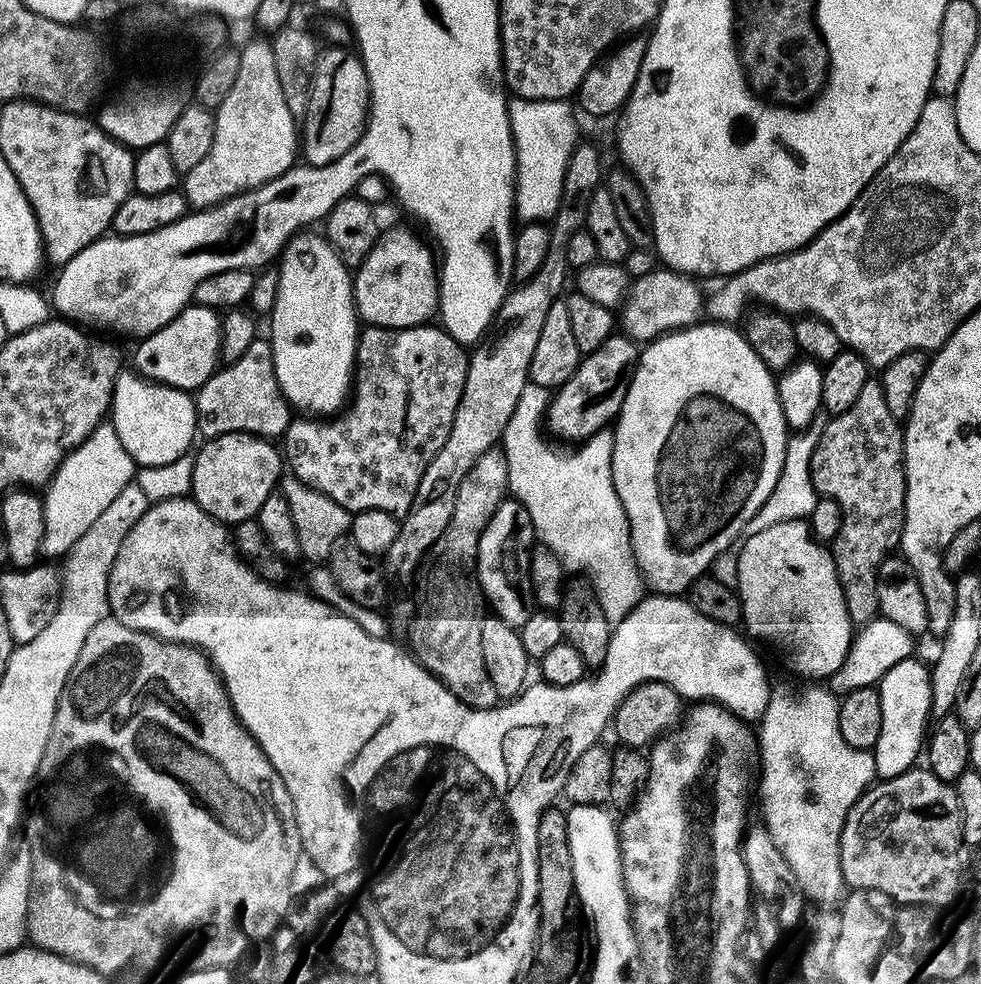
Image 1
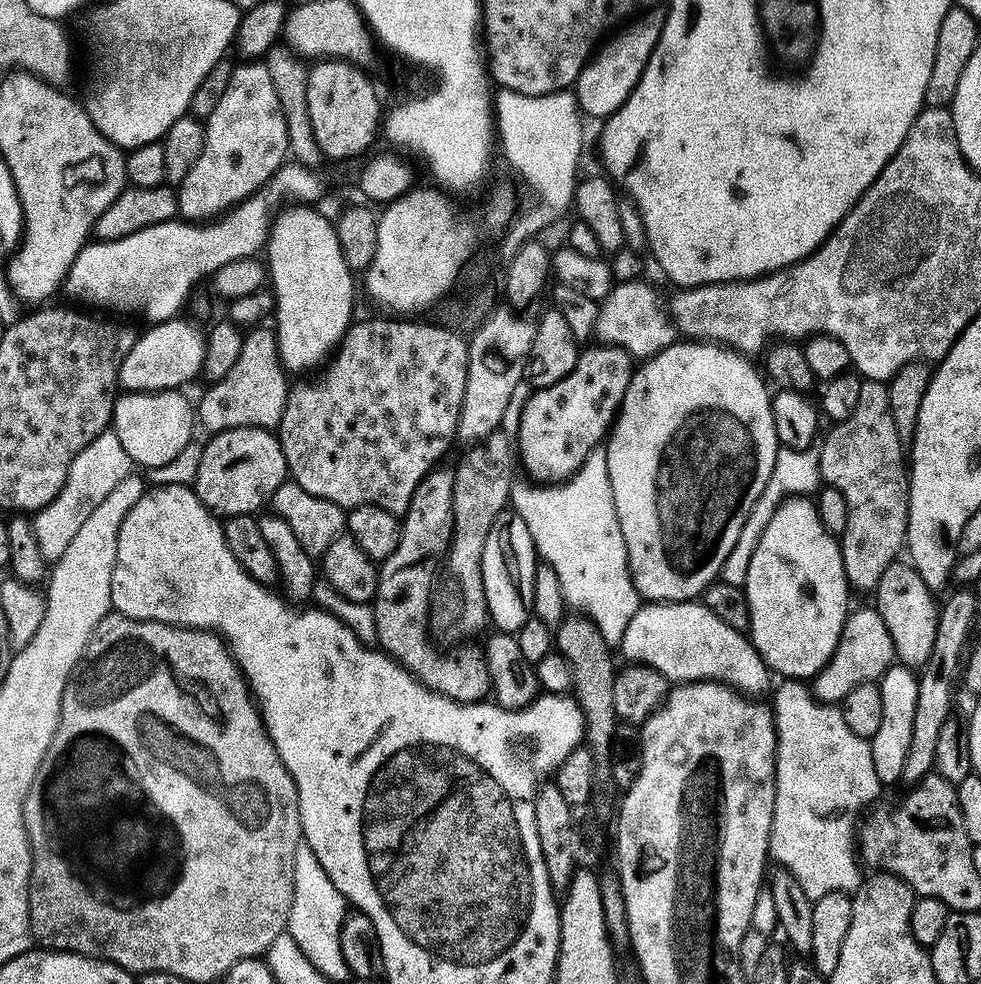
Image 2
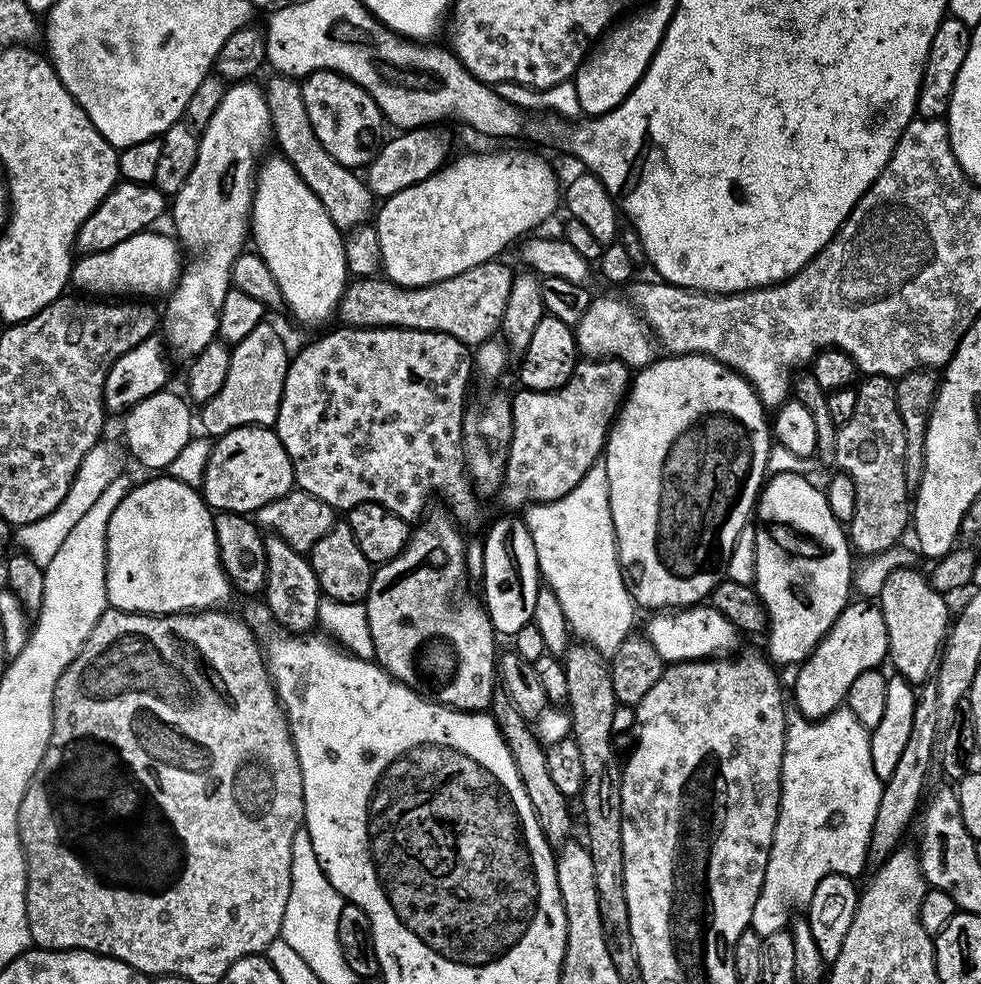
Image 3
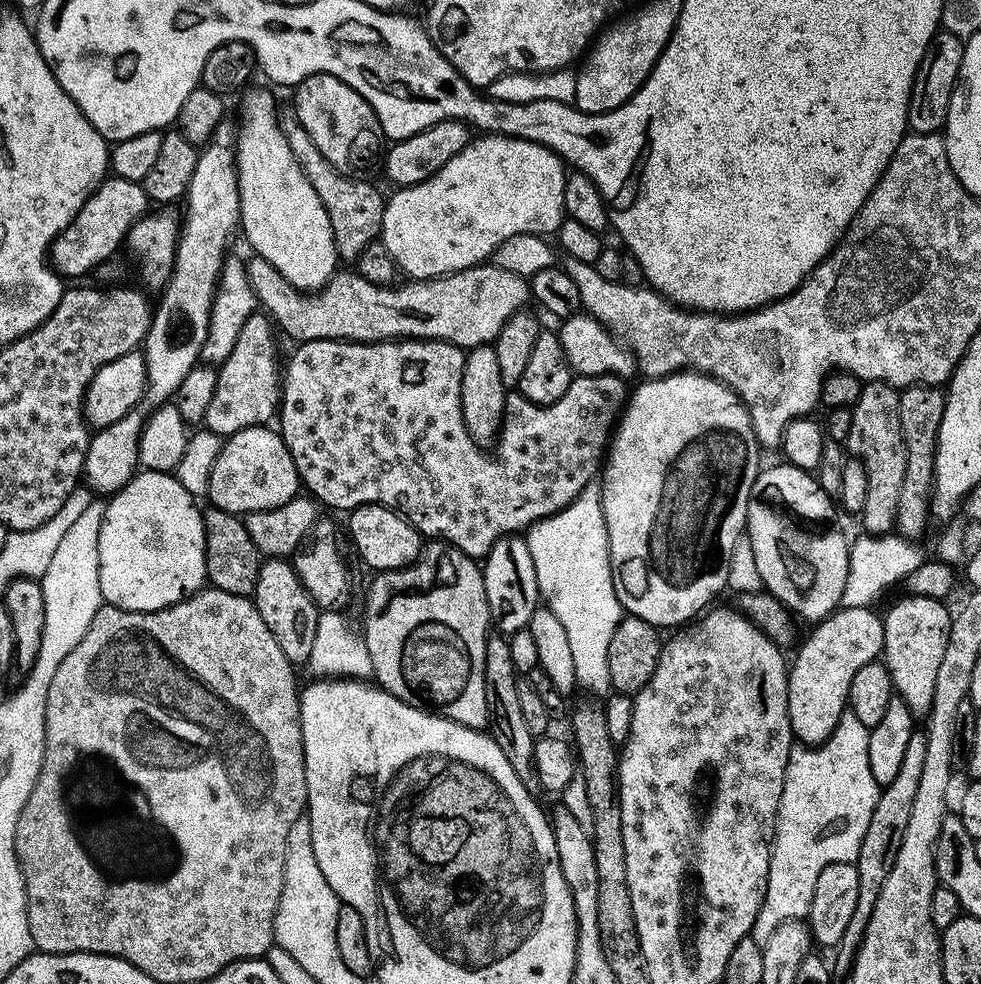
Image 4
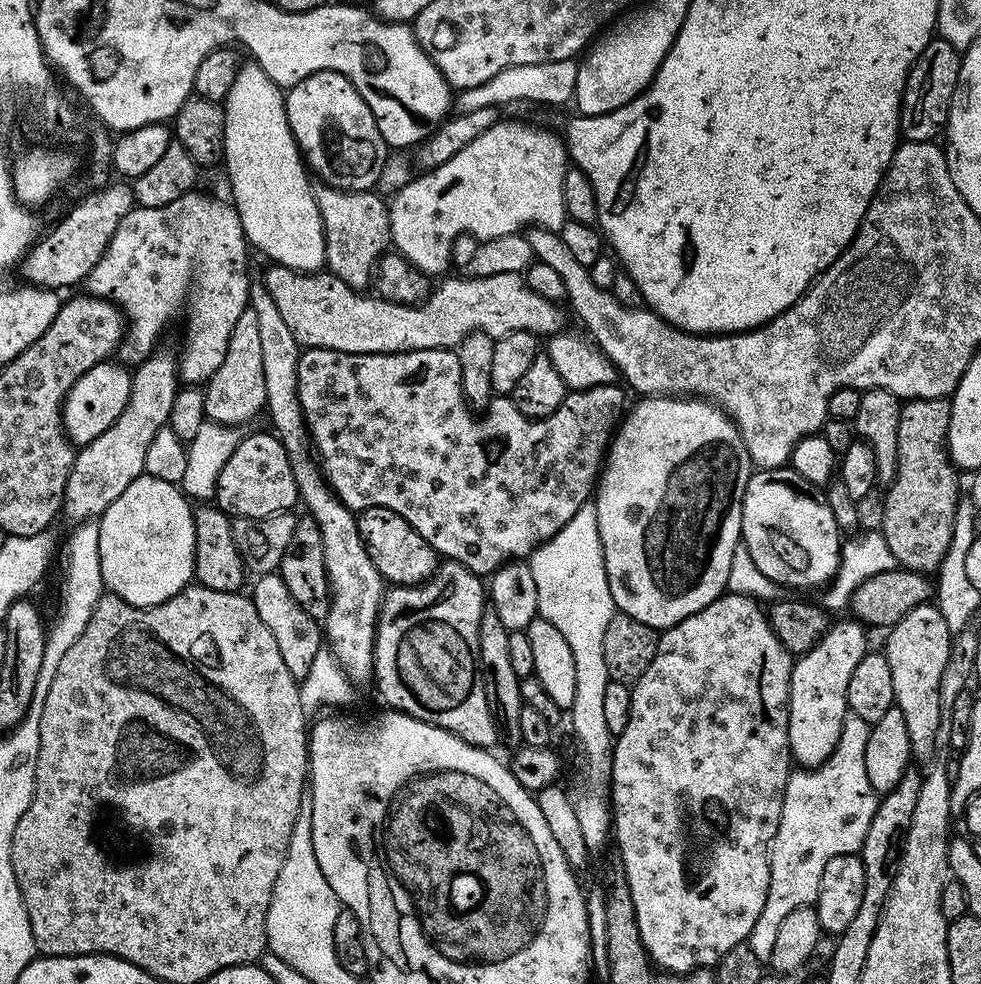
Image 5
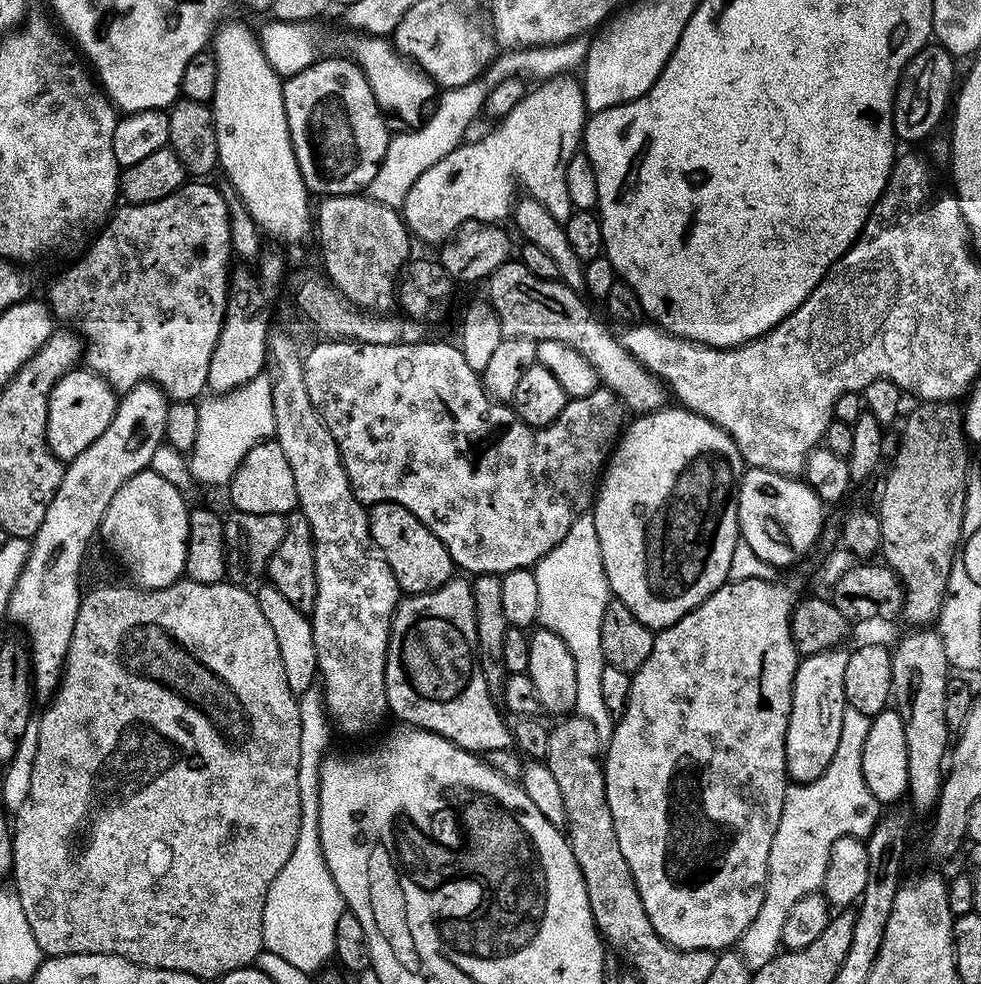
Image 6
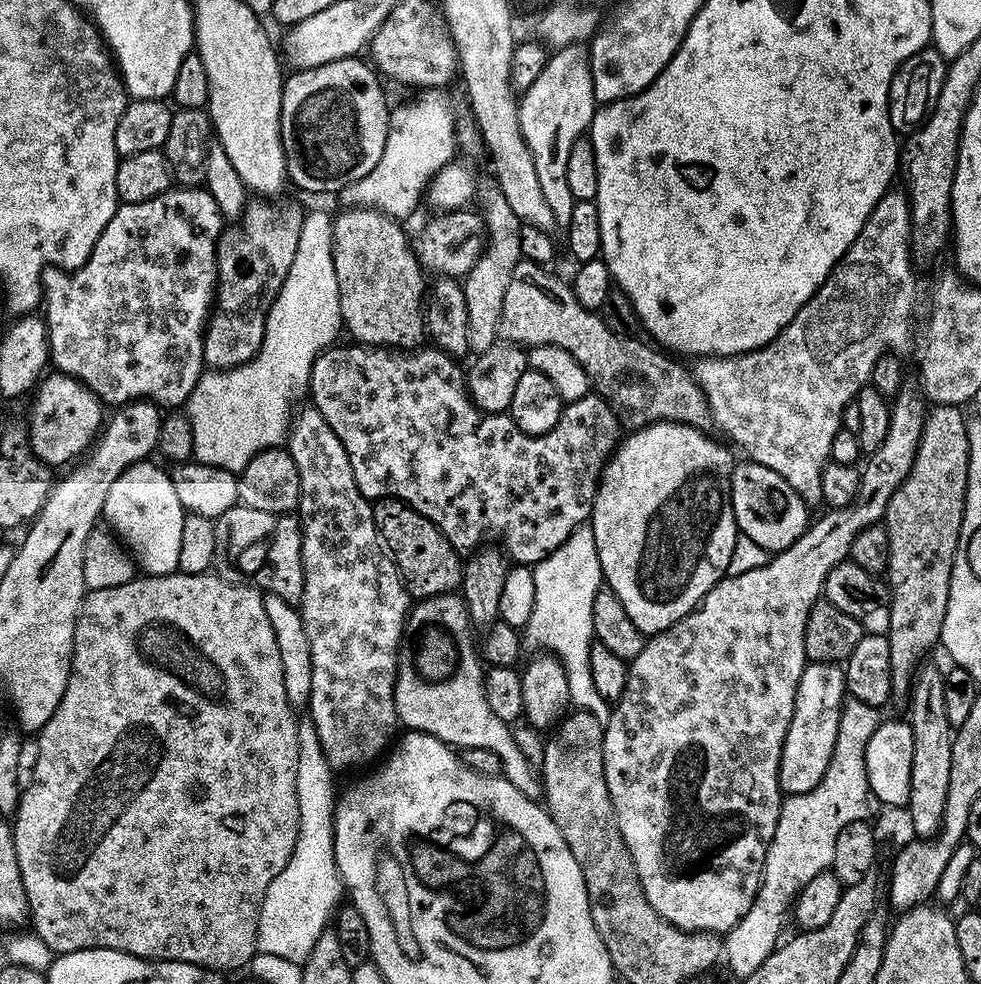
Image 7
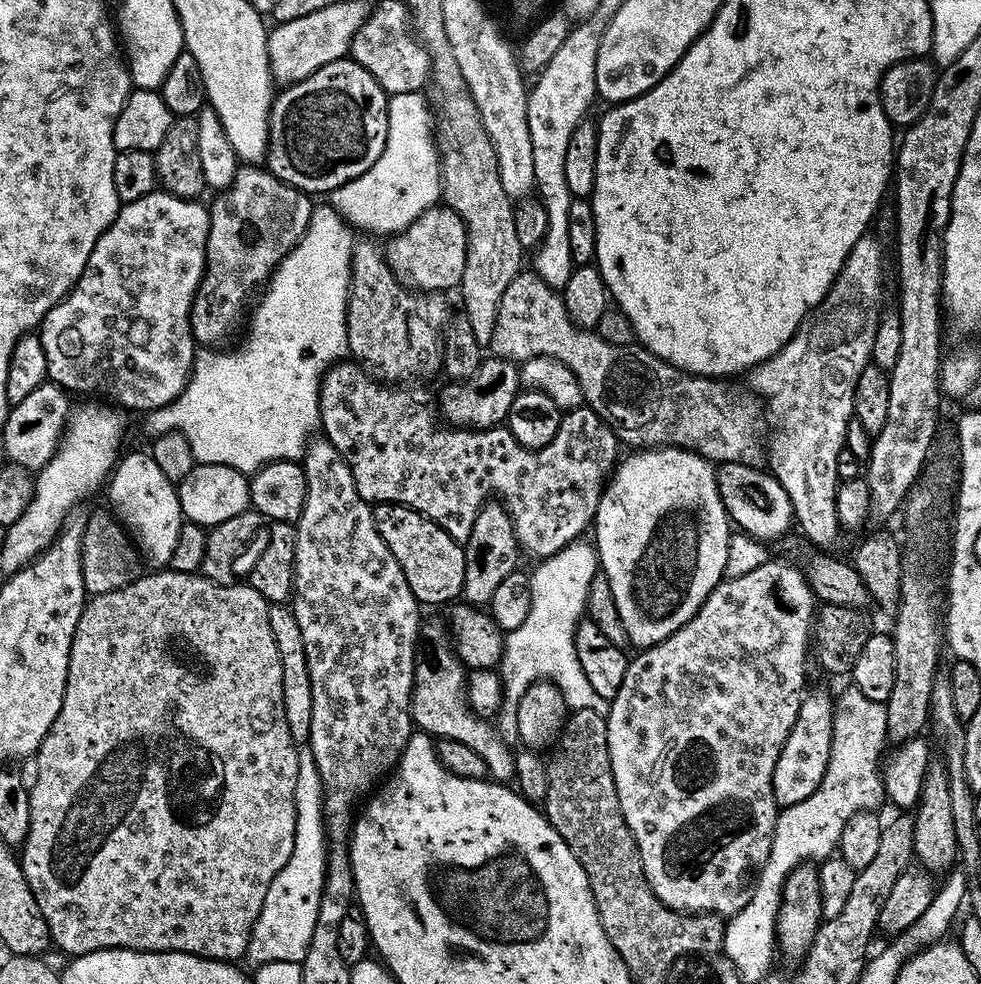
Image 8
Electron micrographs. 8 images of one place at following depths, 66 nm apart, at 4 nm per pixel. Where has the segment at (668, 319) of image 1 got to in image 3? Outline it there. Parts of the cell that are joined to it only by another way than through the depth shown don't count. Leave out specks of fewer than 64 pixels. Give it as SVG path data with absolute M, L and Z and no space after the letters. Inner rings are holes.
M598 295L592 299L590 306L586 306L586 314L574 325L577 353L590 360L620 360L629 370L647 368L654 359L654 337L643 316L624 300Z

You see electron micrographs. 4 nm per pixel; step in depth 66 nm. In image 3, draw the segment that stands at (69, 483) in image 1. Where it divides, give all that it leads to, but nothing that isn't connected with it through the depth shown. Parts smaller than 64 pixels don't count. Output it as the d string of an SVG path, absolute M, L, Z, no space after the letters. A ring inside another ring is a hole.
M104 442L97 444L88 451L86 458L82 458L82 466L78 466L78 474L74 474L74 482L70 486L70 490L66 490L66 498L62 498L62 502L58 502L55 510L50 510L50 514L46 514L46 518L38 518L38 522L22 524L15 529L14 540L19 551L29 556L38 567L43 569L52 561L54 553L69 537L70 530L81 521L81 517L84 517L85 513L89 512L90 506L93 506L94 502L101 497L102 490L116 477L118 473L116 456L107 448L106 444Z

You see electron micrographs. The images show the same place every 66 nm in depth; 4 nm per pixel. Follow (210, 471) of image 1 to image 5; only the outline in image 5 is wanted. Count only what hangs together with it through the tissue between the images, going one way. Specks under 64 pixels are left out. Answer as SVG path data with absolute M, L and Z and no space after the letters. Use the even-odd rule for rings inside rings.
M268 432L245 435L237 444L234 454L226 458L226 466L222 466L216 479L214 503L217 508L236 516L266 518L297 507L298 493L290 458L279 436Z

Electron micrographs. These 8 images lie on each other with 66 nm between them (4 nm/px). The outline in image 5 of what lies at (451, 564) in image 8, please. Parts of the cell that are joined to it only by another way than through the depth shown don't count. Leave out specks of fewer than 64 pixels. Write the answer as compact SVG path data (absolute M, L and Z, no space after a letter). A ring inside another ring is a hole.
M374 506L363 509L357 515L356 521L370 558L389 585L420 584L436 573L438 554L430 542L422 538L422 534L418 534L416 527L402 514L390 508Z

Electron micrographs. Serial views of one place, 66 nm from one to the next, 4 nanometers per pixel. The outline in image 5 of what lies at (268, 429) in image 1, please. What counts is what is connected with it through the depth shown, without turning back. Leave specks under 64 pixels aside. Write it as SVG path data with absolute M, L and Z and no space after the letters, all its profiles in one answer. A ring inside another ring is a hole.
M249 310L242 314L242 318L238 318L234 334L230 334L230 346L226 346L226 358L208 380L204 393L204 415L217 424L241 426L240 424L247 420L254 419L259 412L263 413L266 405L266 378L262 372L262 341L258 331L258 314Z

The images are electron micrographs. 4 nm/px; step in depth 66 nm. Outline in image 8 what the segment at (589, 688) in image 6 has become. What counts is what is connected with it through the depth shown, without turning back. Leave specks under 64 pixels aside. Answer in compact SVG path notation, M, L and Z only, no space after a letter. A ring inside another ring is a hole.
M581 538L567 544L562 550L558 550L553 556L543 557L536 569L531 569L528 581L530 582L530 614L522 621L518 630L507 633L504 637L504 653L498 665L500 680L504 683L504 703L500 705L498 713L498 731L505 740L512 742L517 739L516 735L516 711L522 694L531 684L539 680L548 680L558 690L562 690L562 698L568 700L569 709L594 710L594 714L602 714L607 717L609 700L601 695L589 691L590 683L586 678L582 665L578 662L578 653L575 650L575 630L585 615L588 606L588 587L590 582L598 574L598 557L595 547L587 544L587 539Z

